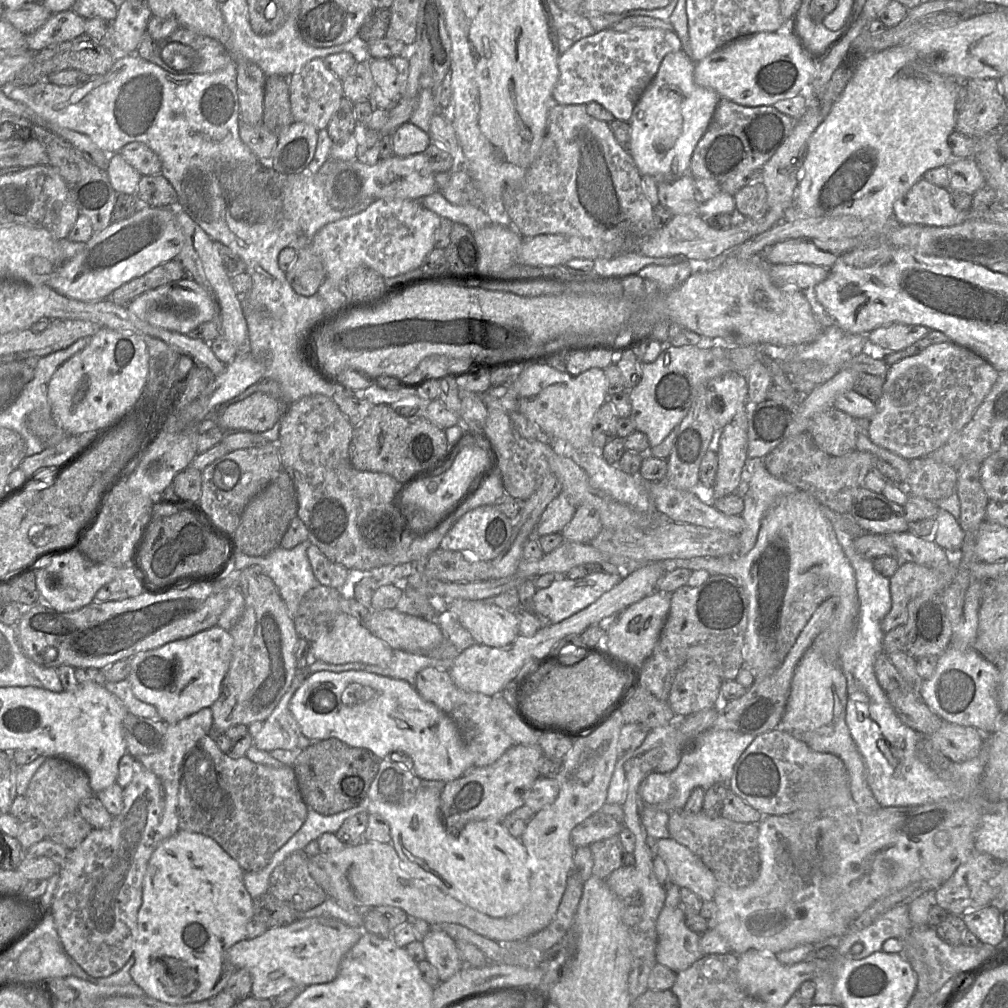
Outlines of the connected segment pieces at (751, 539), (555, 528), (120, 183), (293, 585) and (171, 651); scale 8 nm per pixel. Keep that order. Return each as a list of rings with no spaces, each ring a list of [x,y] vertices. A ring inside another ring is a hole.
[[[753,458],[754,472],[748,484],[748,490],[742,497],[744,509],[740,514],[745,528],[740,534],[740,545],[736,558],[745,556],[757,541],[762,519],[780,491],[797,491],[797,487],[773,476],[766,468],[763,458]]]
[[[561,493],[544,510],[536,527],[536,538],[561,533],[571,521],[576,508]]]
[[[119,152],[109,156],[106,172],[110,183],[117,194],[124,193],[137,196],[141,175]]]
[[[307,540],[291,549],[278,547],[265,556],[257,557],[248,556],[240,550],[237,550],[234,567],[237,570],[242,570],[254,565],[260,566],[263,572],[269,576],[277,586],[280,595],[287,606],[288,612],[293,618],[304,595],[319,584],[312,571],[311,564],[307,556],[307,550],[310,544],[310,541]]]
[[[215,625],[190,637],[137,653],[130,658],[131,670],[126,679],[136,698],[153,705],[163,722],[174,724],[211,707],[219,698],[232,661],[233,645],[230,632]]]

